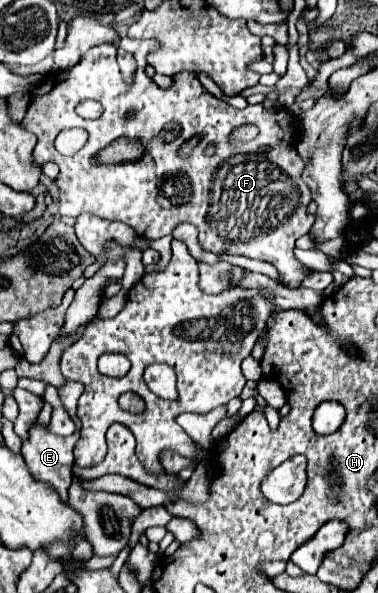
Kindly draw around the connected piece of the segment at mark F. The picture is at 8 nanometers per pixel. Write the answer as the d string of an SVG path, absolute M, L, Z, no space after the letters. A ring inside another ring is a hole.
M122 33L118 47L112 43L92 47L72 69L60 71L56 77L50 75L32 93L32 105L22 125L38 137L32 155L34 163L44 165L46 161L54 161L60 167L56 177L56 185L62 191L56 199L60 215L96 213L104 219L124 221L146 239L160 239L170 235L178 223L192 221L198 225L200 245L206 251L266 261L278 269L280 285L290 289L300 287L312 269L296 259L294 241L308 233L316 221L306 211L312 201L312 191L302 181L306 161L294 149L300 137L300 119L286 109L266 109L262 103L234 109L208 93L191 72L175 74L172 85L162 89L144 73L146 57L154 47L154 41L138 41ZM118 51L136 57L132 83L122 79L116 63ZM88 97L104 105L104 115L94 121L80 119L74 111L76 103ZM130 107L138 109L138 115L132 119L126 117ZM240 125L256 125L258 135L250 143L230 145L230 133ZM64 127L84 127L88 131L86 147L74 157L64 157L54 149L54 139ZM194 135L202 135L202 139L190 159L184 161L178 157L178 149ZM118 137L142 139L146 155L138 161L118 165L94 161L96 153ZM272 139L276 141L272 143ZM212 143L218 143L220 151L214 157L206 157L204 149ZM172 207L180 209L180 213L174 217L162 215L168 209L172 213Z

